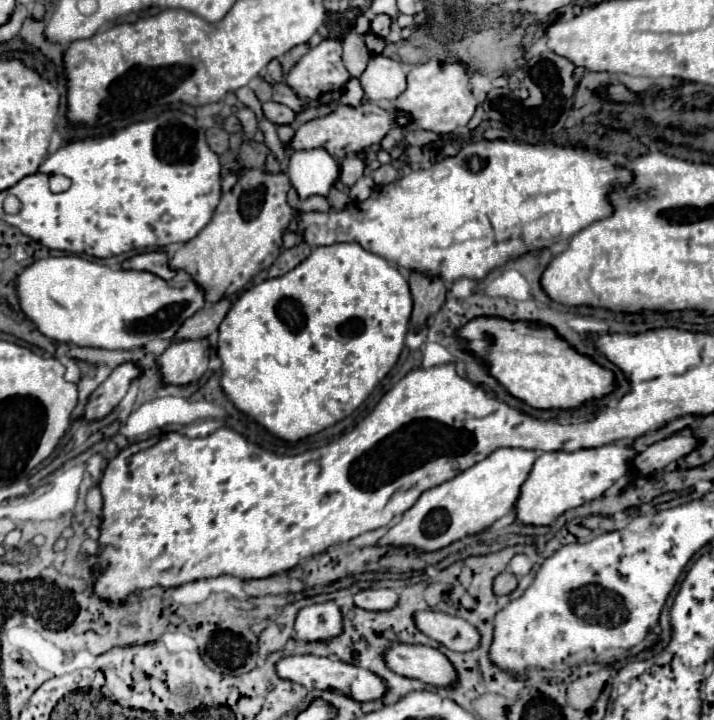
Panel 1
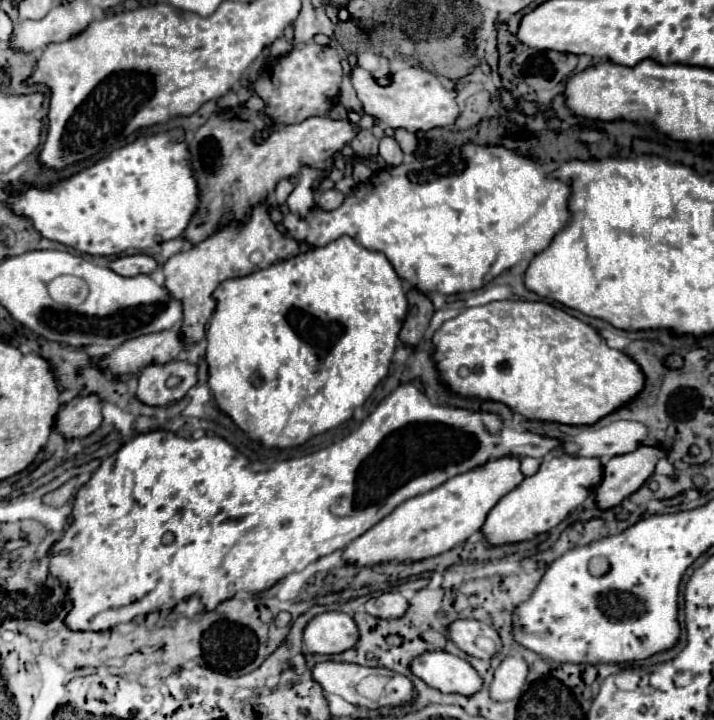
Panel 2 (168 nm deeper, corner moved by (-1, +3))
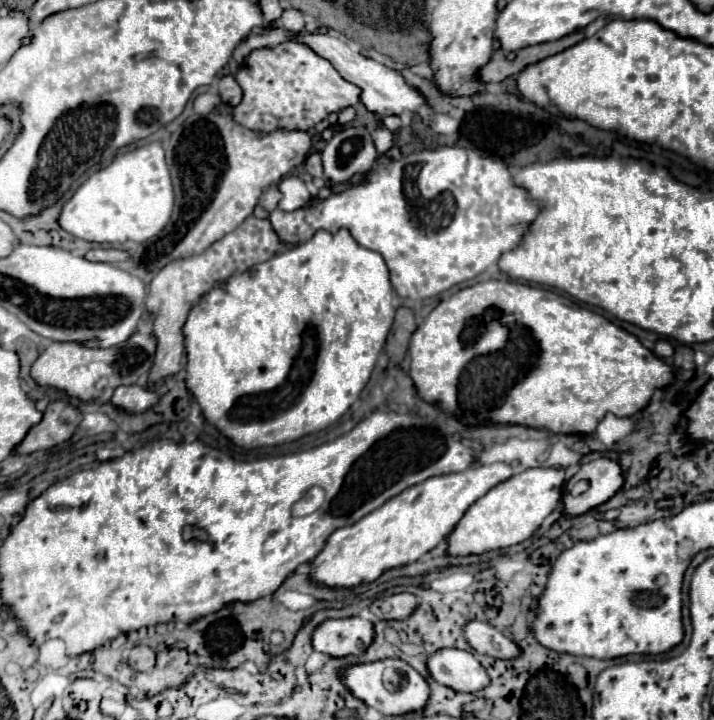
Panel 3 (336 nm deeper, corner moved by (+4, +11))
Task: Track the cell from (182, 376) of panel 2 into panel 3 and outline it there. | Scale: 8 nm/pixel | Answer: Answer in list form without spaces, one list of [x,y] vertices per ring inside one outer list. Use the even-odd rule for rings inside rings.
[[[120,385],[110,403],[126,413],[142,413],[146,411],[148,407],[152,407],[156,403],[156,389],[146,389],[146,387],[140,387],[140,385]]]

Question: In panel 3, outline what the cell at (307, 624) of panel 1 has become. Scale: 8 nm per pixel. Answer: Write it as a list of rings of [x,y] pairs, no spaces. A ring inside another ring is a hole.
[[[362,617],[330,619],[316,627],[312,645],[316,651],[330,657],[362,655],[374,639],[374,623]]]

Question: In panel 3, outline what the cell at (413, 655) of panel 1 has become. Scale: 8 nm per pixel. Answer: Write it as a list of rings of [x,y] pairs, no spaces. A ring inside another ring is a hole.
[[[440,649],[428,661],[430,675],[454,691],[476,693],[490,685],[490,677],[478,659],[462,649]]]

